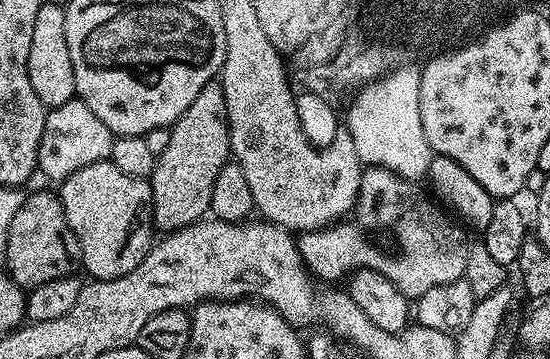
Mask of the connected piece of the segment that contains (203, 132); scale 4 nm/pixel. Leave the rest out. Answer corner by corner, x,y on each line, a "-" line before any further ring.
221,81
204,84
173,126
169,127
168,145
156,156
149,183
154,201
154,229
169,232
190,226
207,217
212,200
212,184
220,176
220,168
231,161
230,121

